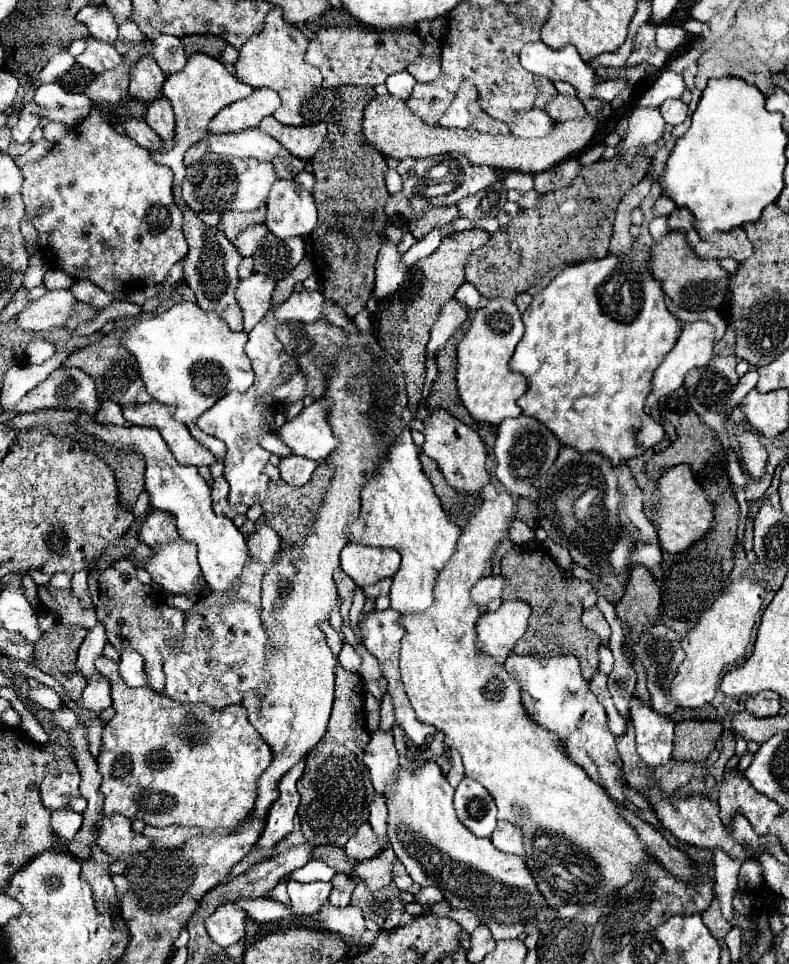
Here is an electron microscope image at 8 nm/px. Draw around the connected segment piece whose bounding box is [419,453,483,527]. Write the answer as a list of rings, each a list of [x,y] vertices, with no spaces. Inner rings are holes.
[[[419,453],[419,461],[423,465],[423,473],[429,477],[429,481],[435,489],[435,495],[441,499],[441,505],[443,505],[447,517],[453,523],[457,523],[459,527],[465,527],[469,523],[469,519],[481,507],[481,503],[483,503],[481,495],[479,493],[473,493],[473,495],[471,493],[459,493],[453,487],[449,487],[443,473],[437,467],[437,463],[433,459],[429,459],[427,455]]]

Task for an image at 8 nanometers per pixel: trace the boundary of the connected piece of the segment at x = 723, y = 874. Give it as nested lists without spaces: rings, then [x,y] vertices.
[[[715,851],[715,877],[717,877],[715,895],[717,895],[719,903],[721,903],[723,917],[729,923],[733,921],[733,905],[731,905],[731,901],[733,901],[733,895],[737,893],[737,889],[739,889],[739,885],[737,885],[739,867],[741,867],[741,861],[731,859],[723,851]]]

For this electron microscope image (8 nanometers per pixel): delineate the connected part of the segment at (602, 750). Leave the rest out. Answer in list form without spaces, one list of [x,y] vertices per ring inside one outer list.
[[[511,653],[505,661],[507,671],[515,673],[515,677],[521,683],[521,697],[523,705],[529,711],[531,719],[545,727],[547,731],[555,733],[561,743],[569,749],[585,749],[585,753],[593,759],[597,765],[601,781],[611,779],[611,783],[601,783],[615,801],[621,805],[627,803],[627,797],[623,793],[625,781],[623,781],[623,771],[617,767],[619,751],[615,743],[615,735],[609,733],[607,729],[607,717],[603,705],[595,699],[595,695],[589,689],[589,681],[583,679],[579,671],[579,661],[575,655],[559,655],[553,659],[541,659],[541,657],[521,657]]]

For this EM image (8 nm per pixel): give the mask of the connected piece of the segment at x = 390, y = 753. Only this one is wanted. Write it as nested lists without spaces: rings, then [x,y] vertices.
[[[377,727],[377,731],[371,733],[369,743],[365,745],[363,763],[369,767],[375,791],[385,795],[387,785],[393,783],[399,773],[399,753],[393,745],[393,731]]]

